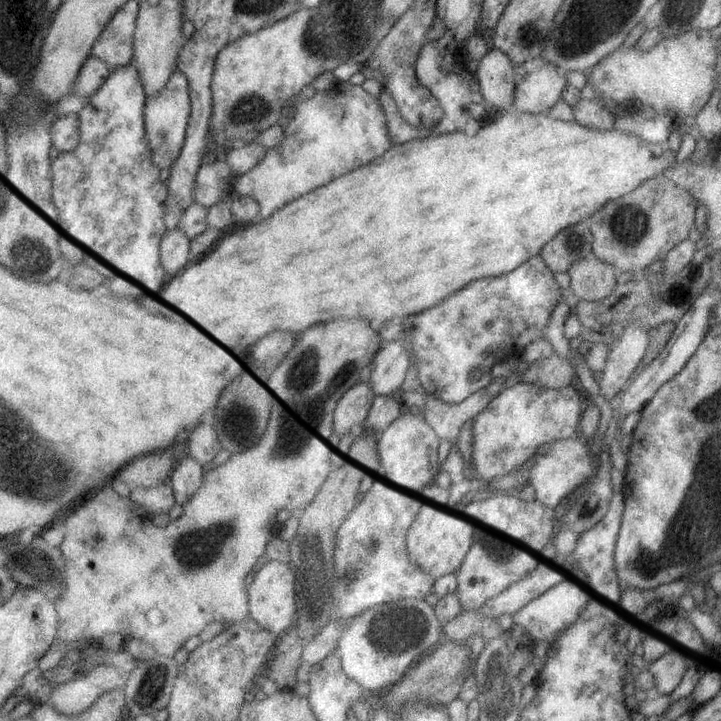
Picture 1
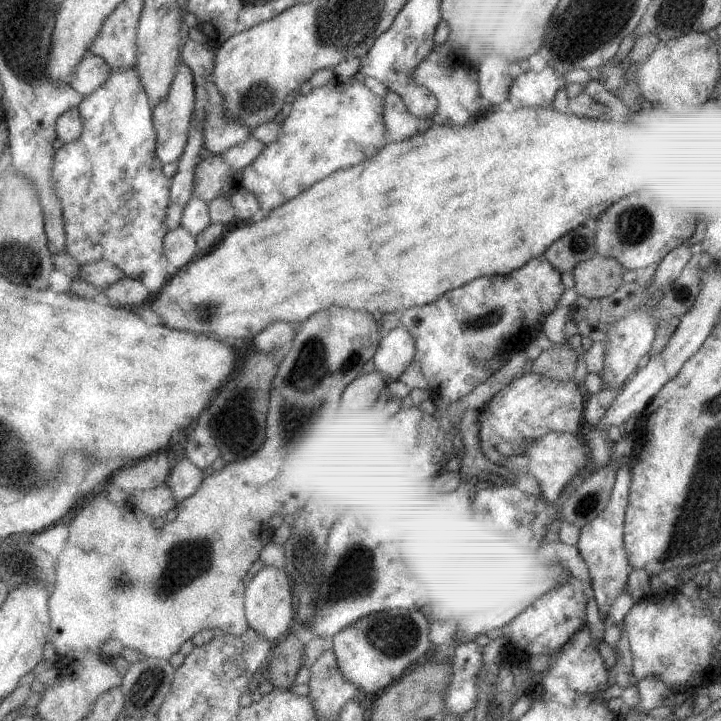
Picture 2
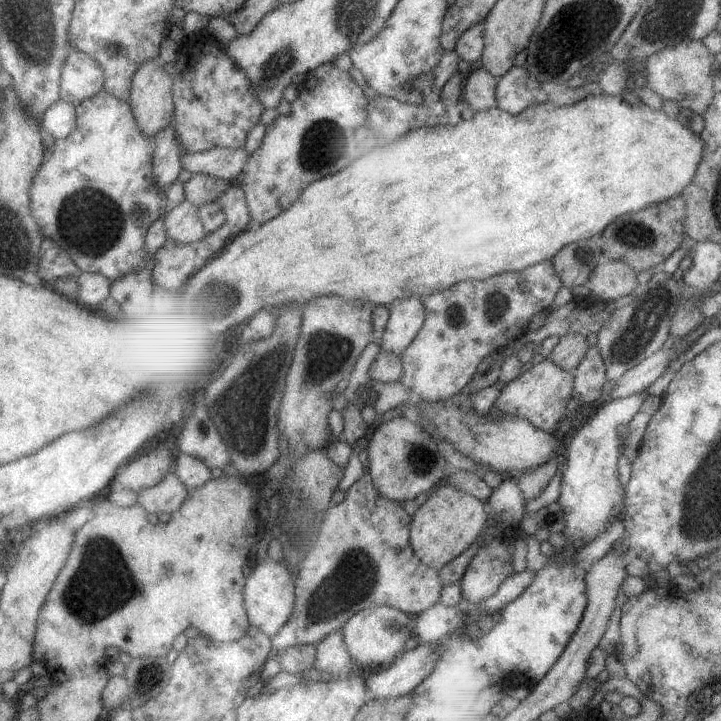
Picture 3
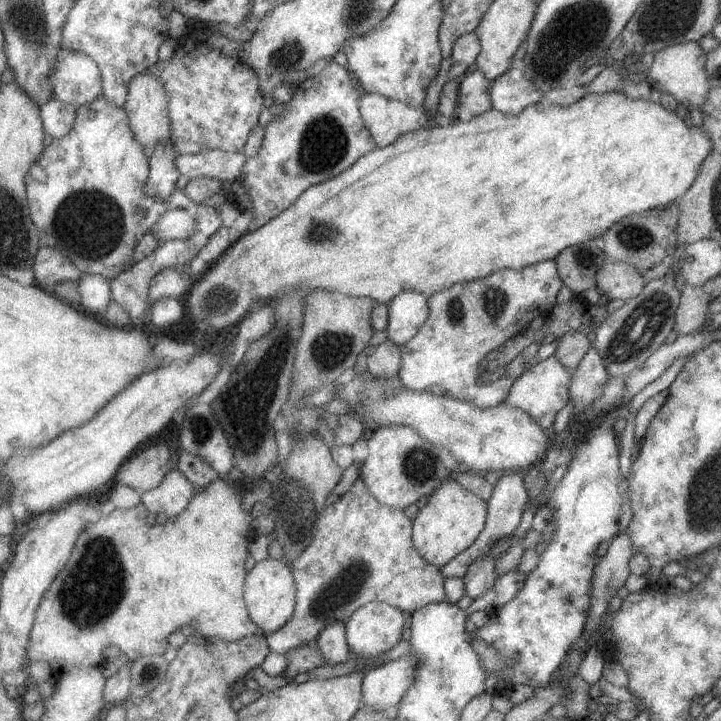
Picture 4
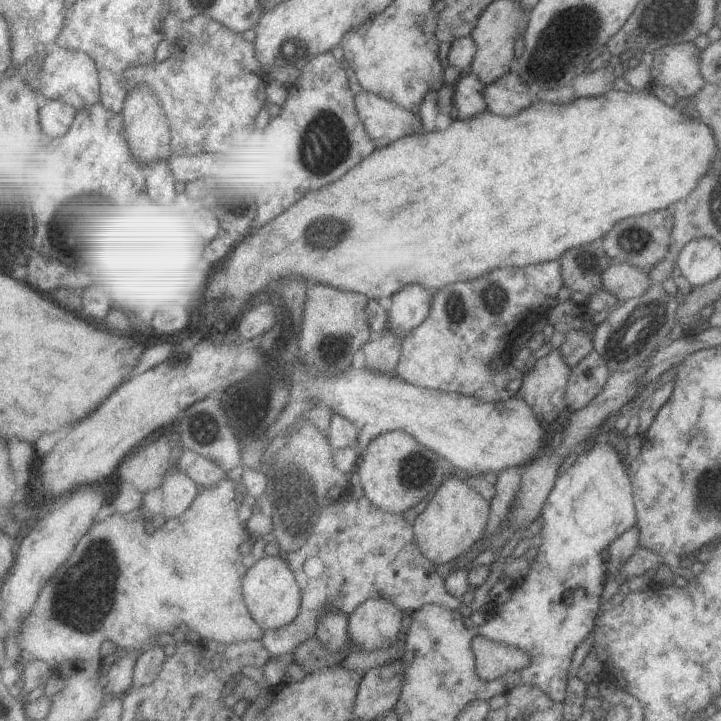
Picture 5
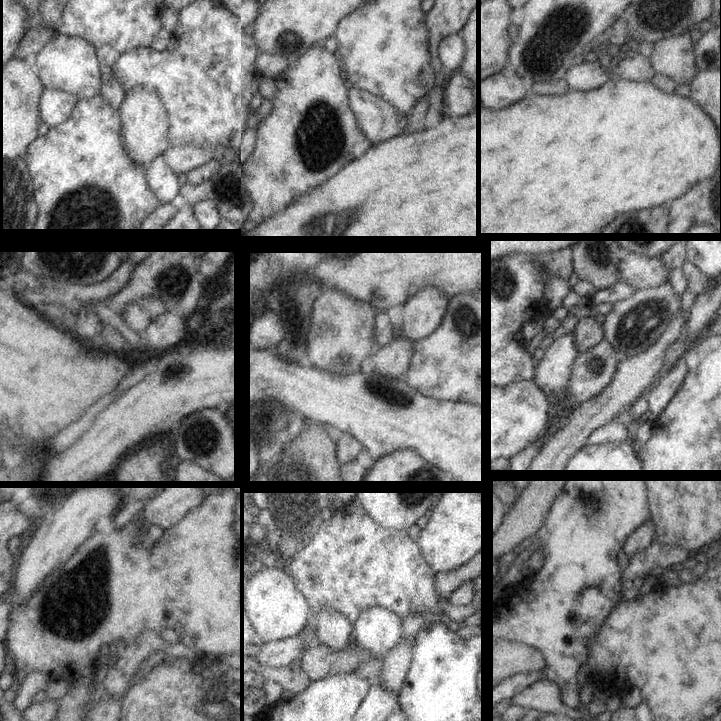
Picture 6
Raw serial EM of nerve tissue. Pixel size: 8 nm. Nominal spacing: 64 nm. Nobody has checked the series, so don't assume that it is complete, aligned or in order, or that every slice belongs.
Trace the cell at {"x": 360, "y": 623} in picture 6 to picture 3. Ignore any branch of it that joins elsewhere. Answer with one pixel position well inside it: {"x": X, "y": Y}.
{"x": 376, "y": 637}

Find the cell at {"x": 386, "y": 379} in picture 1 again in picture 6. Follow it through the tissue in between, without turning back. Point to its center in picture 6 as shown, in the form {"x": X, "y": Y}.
{"x": 425, "y": 315}

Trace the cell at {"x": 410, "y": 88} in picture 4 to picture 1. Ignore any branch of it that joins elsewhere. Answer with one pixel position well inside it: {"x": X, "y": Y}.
{"x": 394, "y": 64}

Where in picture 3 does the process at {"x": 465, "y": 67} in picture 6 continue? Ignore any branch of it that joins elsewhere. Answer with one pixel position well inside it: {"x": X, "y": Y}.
{"x": 507, "y": 29}

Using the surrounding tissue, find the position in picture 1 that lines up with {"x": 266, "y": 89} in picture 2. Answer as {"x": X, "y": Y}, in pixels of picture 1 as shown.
{"x": 262, "y": 95}

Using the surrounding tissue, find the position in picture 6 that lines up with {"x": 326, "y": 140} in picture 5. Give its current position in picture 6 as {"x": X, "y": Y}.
{"x": 321, "y": 135}

